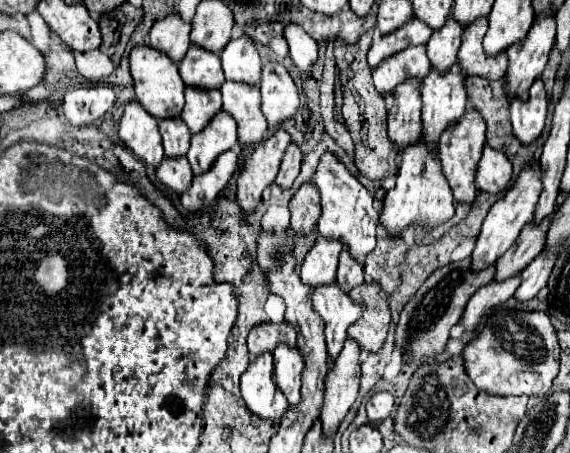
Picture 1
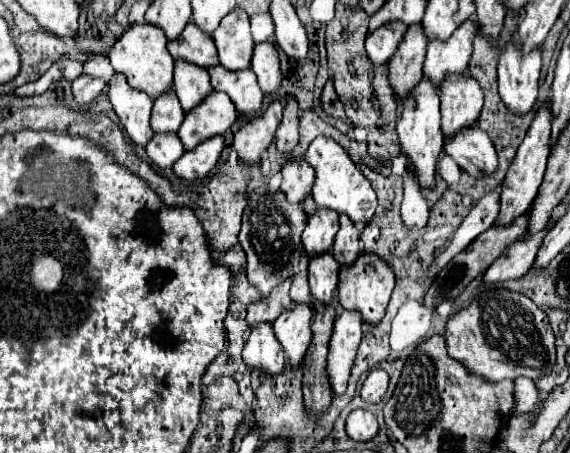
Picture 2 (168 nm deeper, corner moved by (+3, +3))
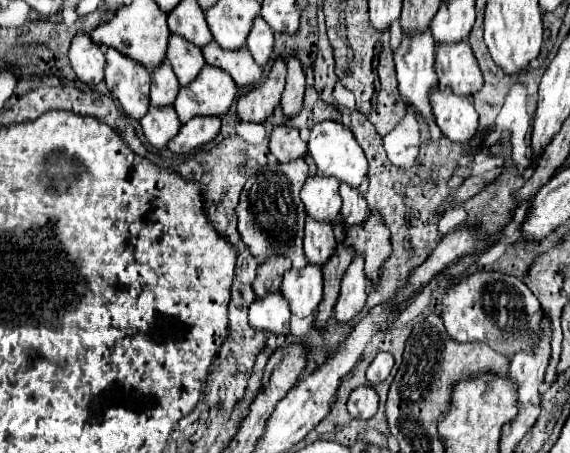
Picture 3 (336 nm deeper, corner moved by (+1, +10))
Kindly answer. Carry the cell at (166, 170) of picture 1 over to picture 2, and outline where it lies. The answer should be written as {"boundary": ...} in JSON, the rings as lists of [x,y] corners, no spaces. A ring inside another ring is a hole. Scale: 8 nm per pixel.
{"boundary":[[[155,133],[149,145],[145,147],[149,159],[159,165],[161,169],[171,169],[175,161],[185,153],[181,141],[177,135],[165,135],[165,133]]]}

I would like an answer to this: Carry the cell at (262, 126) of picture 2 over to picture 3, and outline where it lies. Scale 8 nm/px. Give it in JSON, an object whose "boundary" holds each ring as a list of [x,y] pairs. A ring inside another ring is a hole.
{"boundary":[[[277,56],[267,78],[263,78],[249,92],[241,94],[237,100],[237,116],[245,122],[263,122],[279,106],[279,98],[285,86],[285,60]]]}

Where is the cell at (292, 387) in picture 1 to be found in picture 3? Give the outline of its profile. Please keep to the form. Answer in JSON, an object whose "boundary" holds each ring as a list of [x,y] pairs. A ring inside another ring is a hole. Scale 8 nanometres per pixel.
{"boundary":[[[307,264],[301,270],[287,270],[283,274],[281,292],[289,300],[293,316],[313,318],[321,298],[323,298],[323,270],[321,266]]]}

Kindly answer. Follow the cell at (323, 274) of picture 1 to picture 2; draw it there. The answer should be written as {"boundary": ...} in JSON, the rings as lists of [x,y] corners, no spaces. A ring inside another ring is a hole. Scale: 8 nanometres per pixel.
{"boundary":[[[317,209],[315,215],[307,221],[307,227],[301,235],[305,253],[309,257],[329,253],[337,231],[339,231],[339,215],[331,213],[329,209]]]}

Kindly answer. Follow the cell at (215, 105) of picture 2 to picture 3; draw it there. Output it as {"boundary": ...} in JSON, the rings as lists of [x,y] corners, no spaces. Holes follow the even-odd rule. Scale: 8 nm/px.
{"boundary":[[[205,64],[201,74],[189,82],[187,86],[179,88],[175,98],[175,110],[181,122],[193,118],[193,114],[227,114],[233,98],[237,94],[237,86],[233,78],[217,68]]]}

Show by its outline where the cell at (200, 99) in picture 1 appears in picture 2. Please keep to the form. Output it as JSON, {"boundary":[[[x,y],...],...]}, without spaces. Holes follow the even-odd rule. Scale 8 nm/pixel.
{"boundary":[[[175,61],[175,81],[173,89],[181,101],[185,113],[193,111],[197,105],[211,95],[211,81],[207,69],[195,69],[195,65],[183,65],[183,61]]]}

